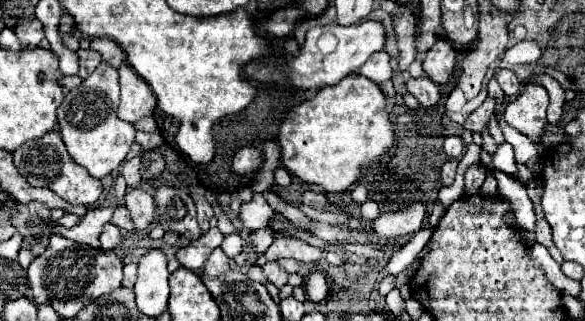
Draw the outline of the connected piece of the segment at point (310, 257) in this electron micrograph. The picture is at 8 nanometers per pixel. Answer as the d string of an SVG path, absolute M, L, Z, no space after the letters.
M279 236L271 244L271 248L267 250L265 258L269 262L279 260L279 258L295 258L295 260L301 260L301 262L317 262L317 260L323 258L323 252L319 248L309 246L303 240L297 240L297 238L291 238L291 236Z

